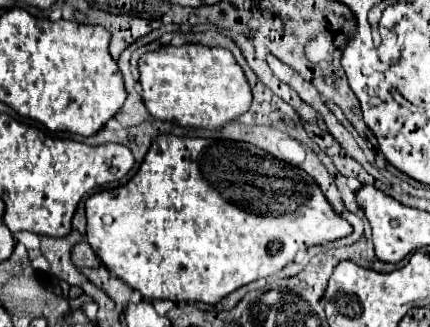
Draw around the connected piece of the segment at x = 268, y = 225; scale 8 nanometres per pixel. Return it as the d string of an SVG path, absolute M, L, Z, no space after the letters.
M158 135L152 141L152 147L146 153L144 163L140 165L138 173L126 185L122 185L118 189L112 189L112 191L94 193L92 197L88 197L88 201L86 201L86 219L88 219L86 239L88 239L90 247L94 249L94 253L102 259L102 263L106 265L108 271L112 271L118 279L128 283L132 289L140 291L144 295L144 299L150 299L150 301L170 299L174 303L176 301L218 303L228 293L236 291L238 287L248 285L256 279L274 275L276 271L286 267L298 251L314 247L314 245L326 245L330 241L342 239L342 237L352 233L352 225L346 219L342 219L340 215L334 213L334 209L330 207L330 203L322 195L320 187L302 169L290 167L290 165L278 161L276 157L272 157L270 153L266 153L266 151L262 151L262 149L250 145L250 143L244 143L244 141L190 139L190 137L176 137L176 135Z

